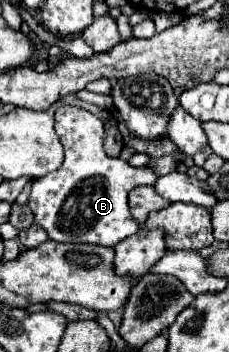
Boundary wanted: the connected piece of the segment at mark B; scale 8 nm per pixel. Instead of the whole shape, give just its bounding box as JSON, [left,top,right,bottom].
[28,105,158,247]

